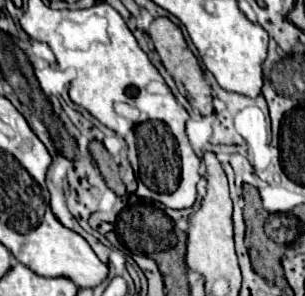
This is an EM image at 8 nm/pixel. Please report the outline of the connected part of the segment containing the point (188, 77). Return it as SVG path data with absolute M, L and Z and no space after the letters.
M157 17L153 19L147 35L153 39L153 45L155 45L155 51L159 53L161 57L161 63L163 67L167 69L167 73L173 77L179 93L183 97L187 97L187 101L191 103L191 107L195 107L201 115L211 115L213 113L213 105L211 105L211 87L205 83L203 79L203 71L199 67L199 61L197 57L191 53L191 49L187 47L185 39L183 39L183 33L181 33L181 27L175 25L169 17Z

